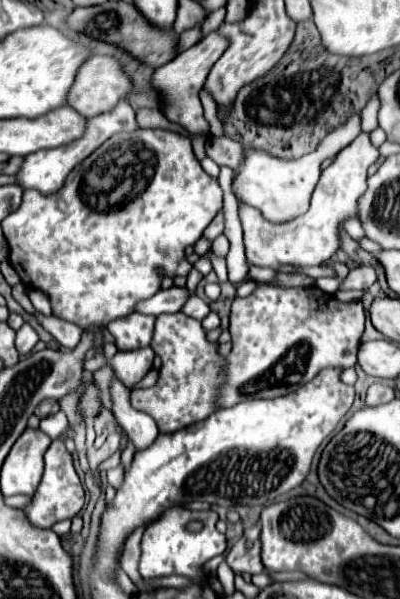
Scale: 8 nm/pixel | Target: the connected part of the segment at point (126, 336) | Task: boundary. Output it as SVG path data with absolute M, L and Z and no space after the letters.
M129 314L109 322L109 332L115 338L119 350L135 350L141 346L149 346L155 330L155 316L145 314Z

